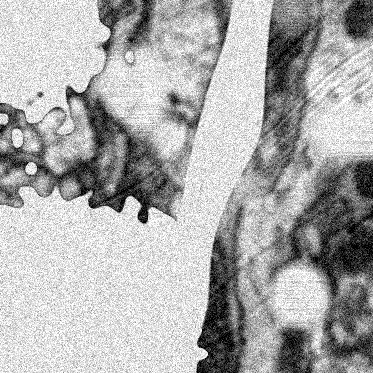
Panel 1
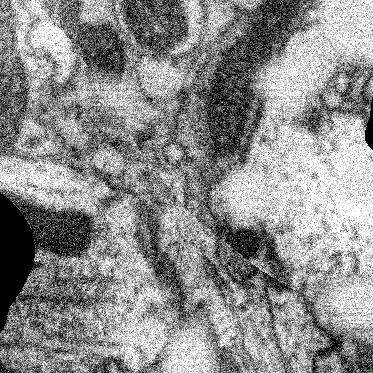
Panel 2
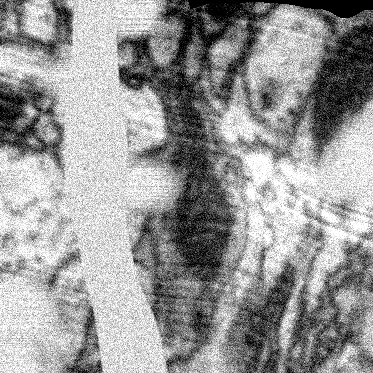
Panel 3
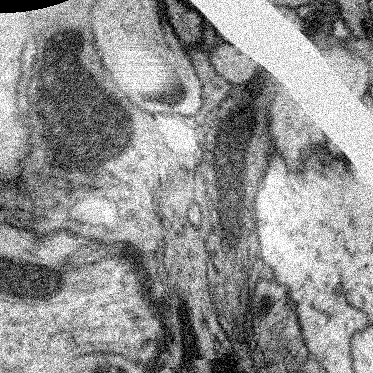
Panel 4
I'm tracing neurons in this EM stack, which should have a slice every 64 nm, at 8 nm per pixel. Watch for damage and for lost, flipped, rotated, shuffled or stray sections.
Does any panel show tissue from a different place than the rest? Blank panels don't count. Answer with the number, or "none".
none

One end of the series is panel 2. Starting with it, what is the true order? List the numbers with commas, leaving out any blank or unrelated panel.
2, 4, 3, 1

